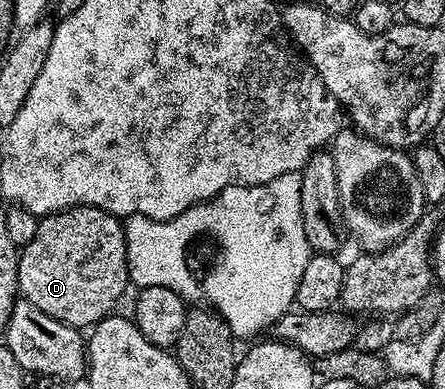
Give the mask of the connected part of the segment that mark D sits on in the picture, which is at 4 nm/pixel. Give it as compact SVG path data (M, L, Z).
M71 206L67 210L58 210L55 214L44 215L37 223L35 237L31 239L31 244L20 247L19 250L19 272L17 273L17 289L20 297L24 301L30 302L39 312L47 312L55 320L59 320L68 326L78 328L92 328L101 321L102 318L110 317L114 313L113 305L121 298L125 286L130 285L129 269L127 268L127 248L125 247L125 227L114 215L100 210L98 206Z

